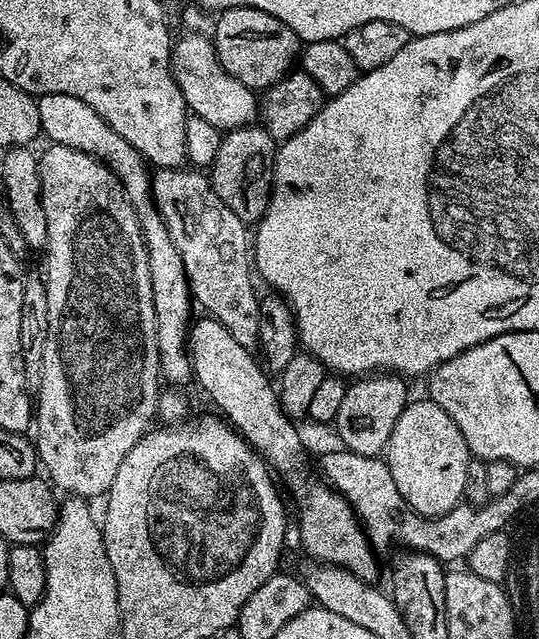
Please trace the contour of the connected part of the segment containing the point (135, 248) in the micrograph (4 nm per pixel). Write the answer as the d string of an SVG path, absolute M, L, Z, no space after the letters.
M49 144L46 145L46 147L45 151L40 151L39 161L37 163L39 176L41 177L43 212L47 216L47 240L49 241L47 255L49 254L49 263L46 264L45 275L43 275L45 291L47 292L47 345L45 345L43 355L43 372L41 373L41 379L35 383L35 445L40 465L43 467L43 470L46 470L44 473L47 475L48 481L52 483L58 491L66 490L64 493L74 498L94 500L93 498L99 497L98 499L100 499L102 496L108 495L109 489L111 488L111 480L115 480L115 472L119 472L119 464L123 464L123 459L127 457L127 452L131 452L131 448L135 448L135 444L139 444L139 440L150 429L151 423L149 423L149 421L154 421L154 418L157 415L157 400L162 393L163 386L159 381L161 365L159 364L159 352L157 351L155 308L153 307L153 297L151 296L151 268L149 267L149 261L147 260L145 241L141 235L141 221L139 221L137 213L135 213L133 206L129 203L129 197L125 195L125 190L121 186L121 181L113 175L112 168L106 166L104 161L95 157L95 155L88 154L87 152L79 152L75 148L67 148L66 146L59 146L56 144Z

